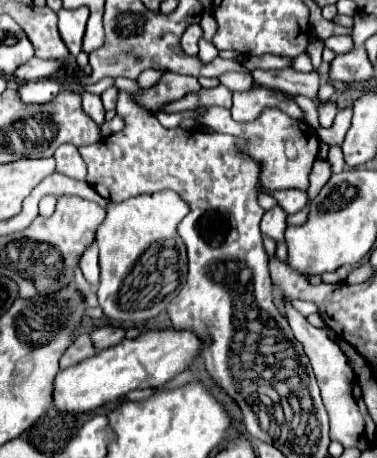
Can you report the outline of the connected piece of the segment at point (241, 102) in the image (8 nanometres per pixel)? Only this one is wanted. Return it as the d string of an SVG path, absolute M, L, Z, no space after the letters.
M254 87L248 93L234 93L234 105L232 105L232 119L236 121L252 121L260 117L260 111L264 107L276 107L284 113L288 113L292 119L306 121L304 111L294 103L290 95L284 95L282 91L272 91L266 87Z

